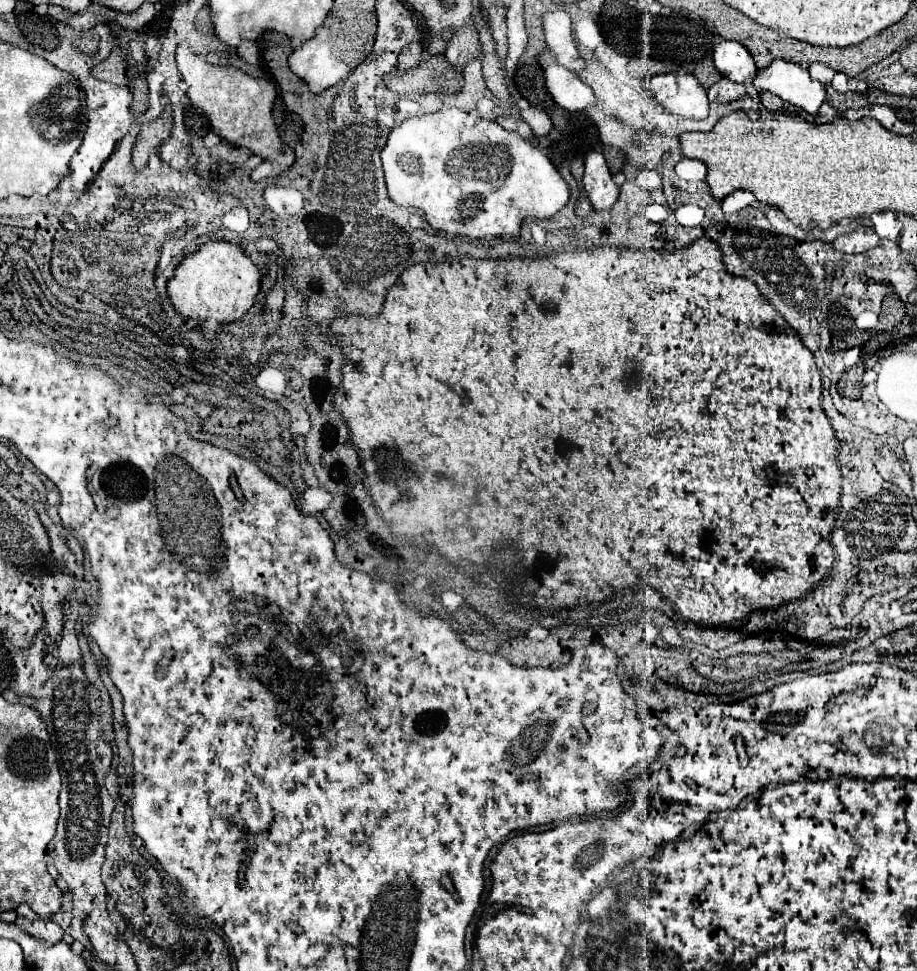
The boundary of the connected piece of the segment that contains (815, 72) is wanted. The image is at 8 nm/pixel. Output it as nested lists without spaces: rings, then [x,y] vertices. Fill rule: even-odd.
[[[813,63],[813,65],[809,65],[809,75],[811,75],[811,79],[815,79],[815,81],[829,83],[829,81],[833,79],[835,71],[829,69],[829,67],[825,67],[825,65],[821,65],[821,63]]]

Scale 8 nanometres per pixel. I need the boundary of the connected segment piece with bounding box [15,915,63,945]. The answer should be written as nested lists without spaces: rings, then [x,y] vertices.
[[[17,915],[15,925],[17,925],[21,931],[25,931],[25,933],[29,933],[29,935],[37,937],[37,939],[43,939],[43,941],[45,941],[45,943],[49,943],[49,945],[57,943],[57,941],[63,937],[63,929],[61,929],[57,923],[47,921],[47,919],[29,921],[29,919],[25,919],[25,917]]]

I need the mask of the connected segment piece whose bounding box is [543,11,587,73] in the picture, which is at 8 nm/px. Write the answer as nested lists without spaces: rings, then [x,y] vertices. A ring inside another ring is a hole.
[[[565,11],[545,13],[543,15],[543,29],[545,29],[545,41],[547,41],[549,49],[555,53],[557,61],[569,71],[575,71],[575,73],[583,71],[587,63],[577,51],[569,15]]]

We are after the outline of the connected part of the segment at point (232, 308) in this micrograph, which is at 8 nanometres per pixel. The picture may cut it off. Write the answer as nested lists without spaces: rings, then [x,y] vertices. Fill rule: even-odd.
[[[213,241],[213,243],[203,245],[199,251],[187,255],[177,265],[175,275],[167,283],[167,297],[183,319],[197,319],[199,323],[197,327],[203,331],[203,335],[207,339],[215,339],[225,323],[239,321],[247,313],[247,309],[255,303],[255,295],[259,293],[259,281],[261,281],[259,269],[237,245],[227,243],[227,241]]]

